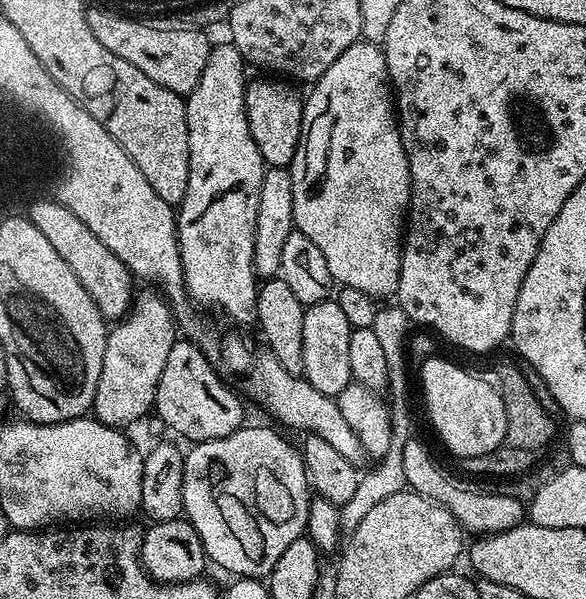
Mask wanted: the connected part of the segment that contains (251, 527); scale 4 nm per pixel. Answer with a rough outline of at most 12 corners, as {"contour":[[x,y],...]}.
{"contour":[[245,424],[184,453],[205,558],[267,578],[305,536],[304,455]]}

